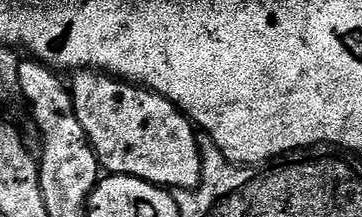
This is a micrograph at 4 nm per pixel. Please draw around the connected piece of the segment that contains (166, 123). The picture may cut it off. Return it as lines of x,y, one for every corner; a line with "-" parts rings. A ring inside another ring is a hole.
80,70
70,81
71,97
75,103
77,122
85,130
87,141
99,159
99,167
113,176
132,176
150,184
157,184
164,190
194,190
203,181
203,157
200,145
195,145
196,129
190,120
176,108
173,102
161,98
156,92
129,84
105,72

